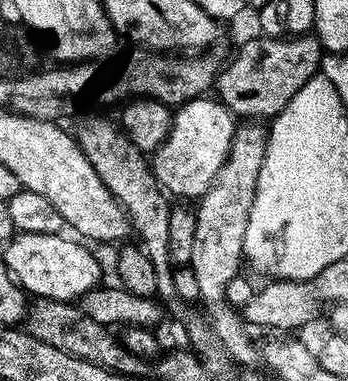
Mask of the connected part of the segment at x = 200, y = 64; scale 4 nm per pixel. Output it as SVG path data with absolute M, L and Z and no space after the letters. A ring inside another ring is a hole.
M134 50L122 72L105 88L104 96L110 102L122 96L152 99L176 108L209 93L217 75L218 65L210 54L167 56L148 50Z

